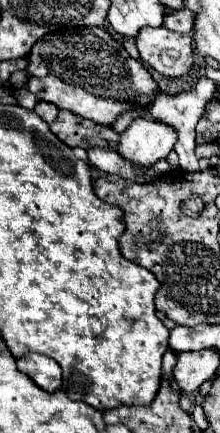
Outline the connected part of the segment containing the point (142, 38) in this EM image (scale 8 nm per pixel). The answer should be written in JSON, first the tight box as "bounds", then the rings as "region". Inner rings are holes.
{"bounds":[137,25,195,77],"region":[[[165,25],[143,27],[137,35],[137,49],[141,61],[163,77],[189,75],[195,65],[191,35],[171,33]]]}

